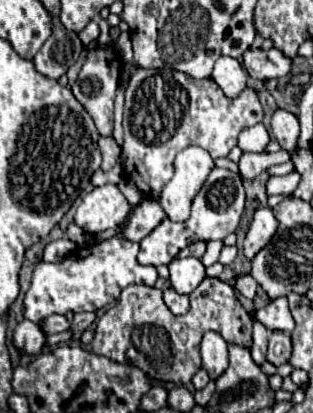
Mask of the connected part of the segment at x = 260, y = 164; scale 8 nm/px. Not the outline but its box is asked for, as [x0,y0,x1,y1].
[239,150,291,180]

